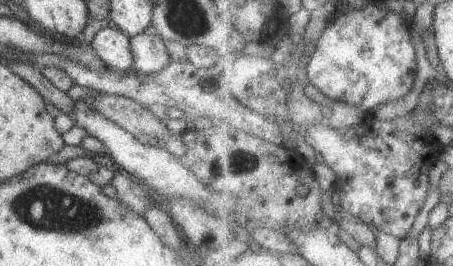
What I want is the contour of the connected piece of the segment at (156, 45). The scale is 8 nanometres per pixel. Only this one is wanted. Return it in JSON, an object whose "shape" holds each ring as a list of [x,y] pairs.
{"shape":[[[142,32],[129,40],[134,58],[132,69],[138,73],[157,74],[172,60],[164,40],[156,34]]]}

